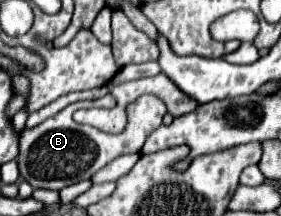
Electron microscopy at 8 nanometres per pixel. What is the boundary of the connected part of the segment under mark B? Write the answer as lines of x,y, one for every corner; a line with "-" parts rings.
106,94
98,100
84,100
84,102
74,102
70,106
66,106
62,112
58,112
56,116
44,120
42,124
38,124
36,128
26,128
20,136
20,152
18,152
18,166
20,166
20,178
26,180
32,188
50,188
50,190
62,190
70,184
82,182
92,178
102,166
106,166
108,162
112,162
114,158
122,156
122,154
132,154
132,152
140,152
144,140
162,124
162,116
166,114
166,106
162,100
158,100
156,96
140,96
134,102
130,102
126,106
126,114
128,114
128,122
124,132
120,134
106,134
102,130
90,128
90,126
82,126
76,124
72,120
72,112
76,112
78,108
112,108
116,106
114,96

